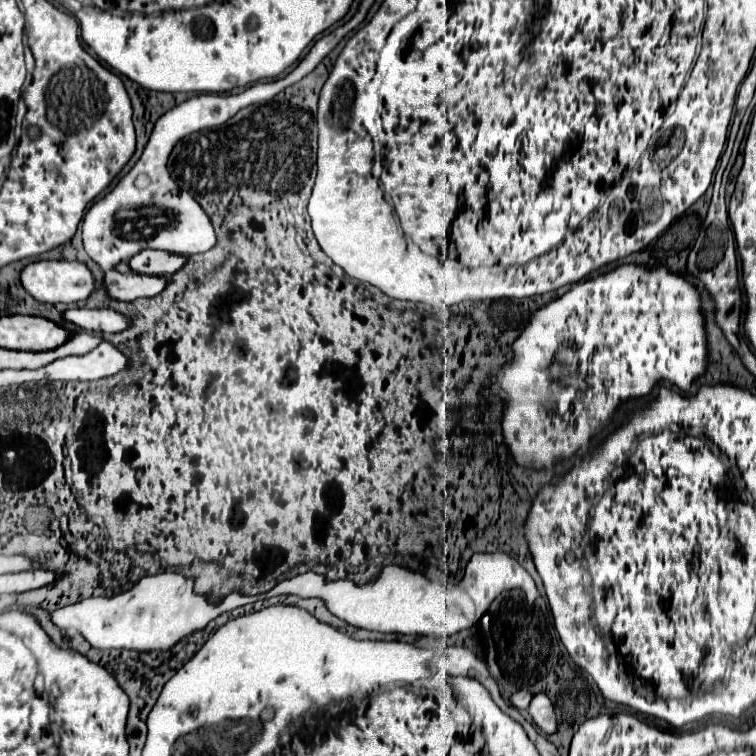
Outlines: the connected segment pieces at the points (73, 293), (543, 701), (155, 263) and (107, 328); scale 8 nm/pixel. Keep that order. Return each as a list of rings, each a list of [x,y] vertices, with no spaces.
[[[39,260],[33,264],[27,264],[21,272],[21,282],[25,284],[25,290],[47,304],[71,304],[71,302],[81,302],[87,300],[93,290],[95,290],[95,278],[91,274],[91,270],[87,268],[87,264],[79,262],[79,260]]]
[[[537,694],[529,706],[529,714],[533,722],[541,728],[545,734],[557,732],[557,716],[553,710],[553,702],[545,694]]]
[[[141,250],[131,258],[133,272],[165,272],[167,276],[175,274],[187,262],[185,254],[173,254],[163,250]]]
[[[73,308],[65,312],[65,318],[75,326],[91,332],[123,332],[131,326],[131,320],[125,314],[115,312],[111,308]]]

